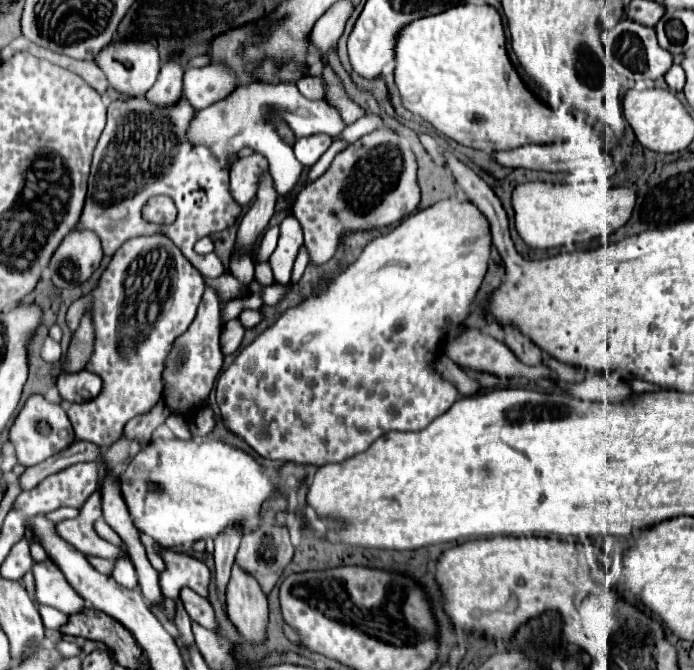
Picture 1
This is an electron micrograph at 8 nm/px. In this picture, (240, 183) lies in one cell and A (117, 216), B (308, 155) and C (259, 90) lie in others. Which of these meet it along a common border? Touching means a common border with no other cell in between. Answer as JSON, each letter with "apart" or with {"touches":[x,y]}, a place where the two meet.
{"A":{"touches":[229,184]},"B":"apart","C":{"touches":[265,157]}}

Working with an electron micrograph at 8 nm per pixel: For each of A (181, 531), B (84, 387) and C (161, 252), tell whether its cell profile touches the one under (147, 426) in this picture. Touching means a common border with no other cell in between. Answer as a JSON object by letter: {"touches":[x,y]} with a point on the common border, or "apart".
{"A":{"touches":[145,445]},"B":"apart","C":{"touches":[140,415]}}

